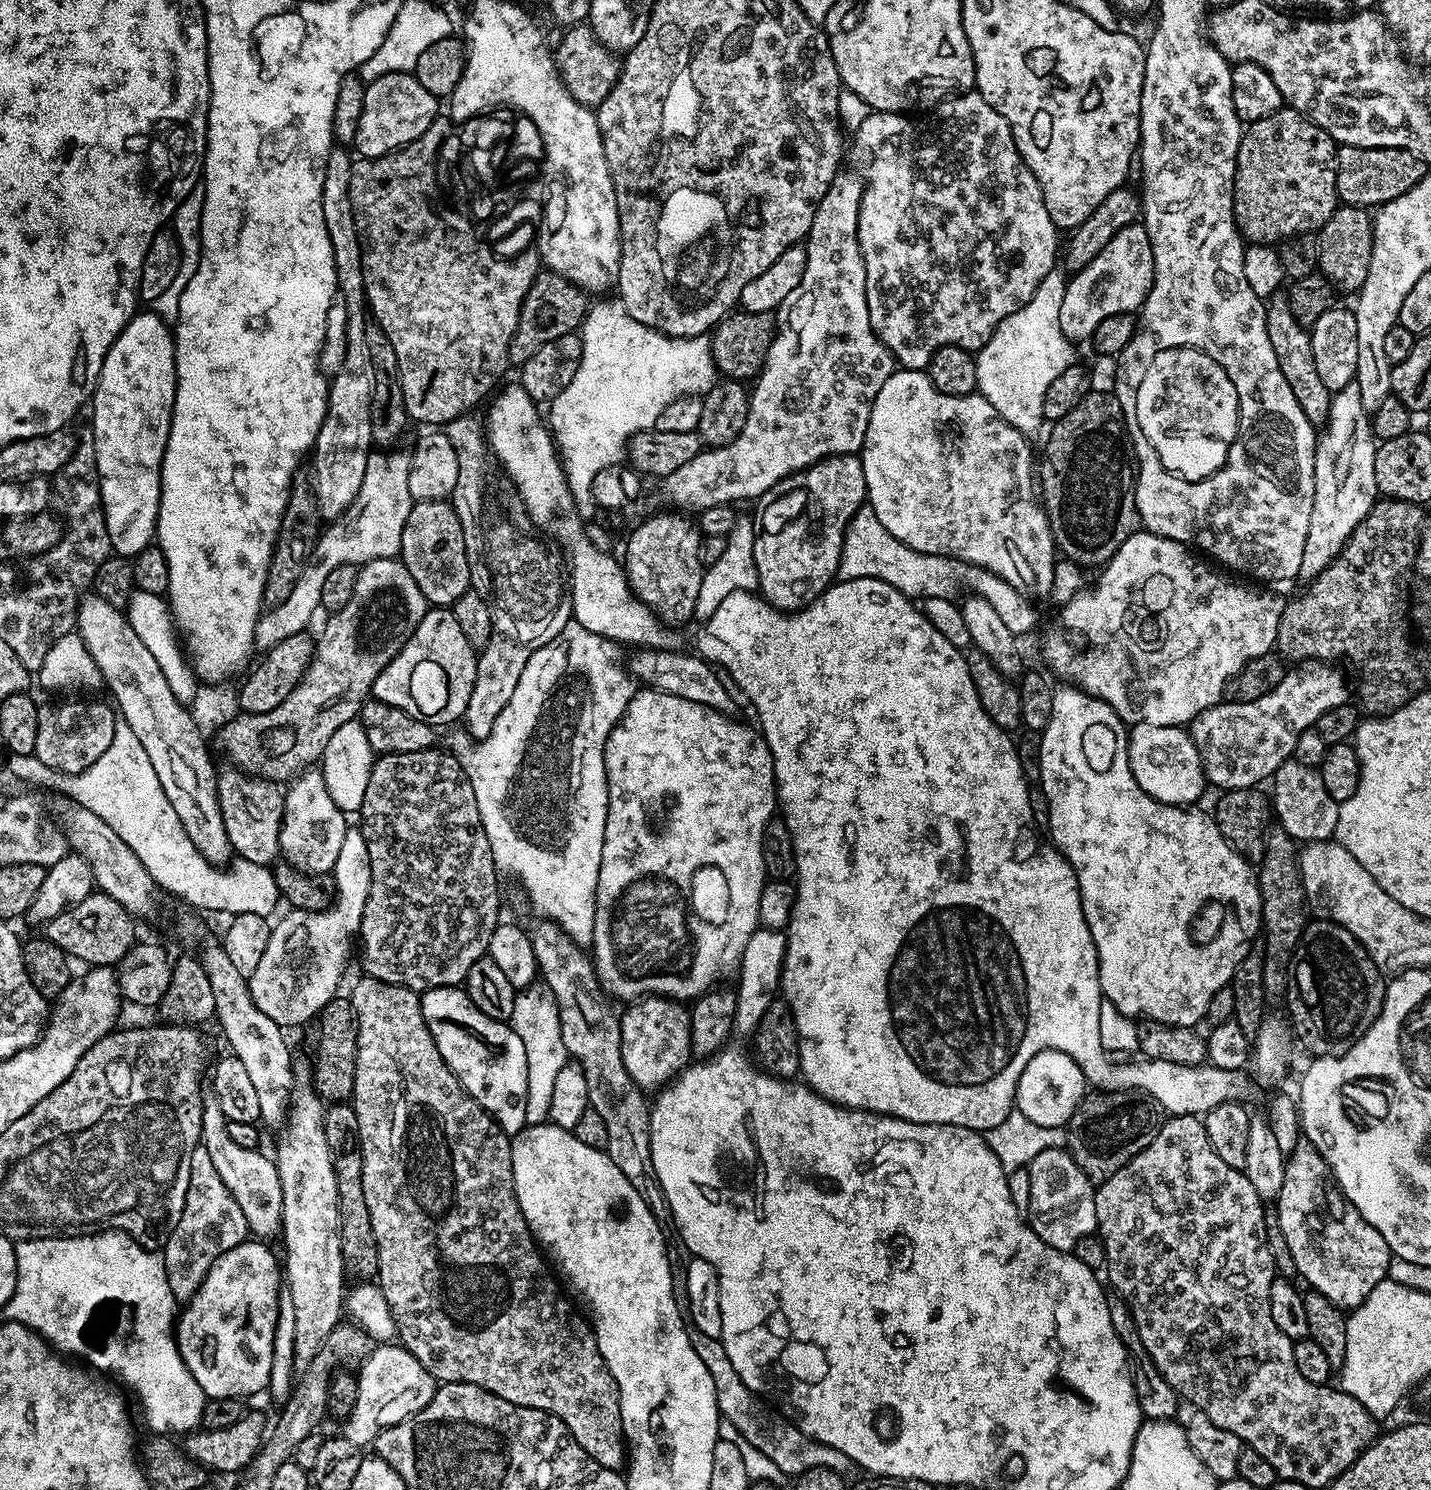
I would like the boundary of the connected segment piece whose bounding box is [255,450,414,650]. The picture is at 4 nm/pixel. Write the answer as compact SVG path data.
M373 450L368 453L366 462L366 474L362 474L362 486L358 486L358 494L354 502L329 526L328 530L319 535L314 547L309 551L308 559L304 562L304 569L300 575L300 581L290 590L290 598L286 602L275 605L271 610L265 611L256 624L255 647L260 650L272 648L282 638L290 638L290 634L298 634L305 631L315 612L321 611L320 599L322 598L322 585L326 583L326 577L330 570L338 570L338 566L354 564L363 566L371 560L393 558L400 551L402 542L402 530L406 526L406 518L410 518L410 510L413 506L413 498L410 494L410 456L407 451L400 450Z

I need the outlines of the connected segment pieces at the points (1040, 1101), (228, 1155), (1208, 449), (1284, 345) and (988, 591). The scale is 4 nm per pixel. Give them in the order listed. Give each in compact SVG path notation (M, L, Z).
M1042 1050L1034 1054L1030 1062L1026 1062L1026 1070L1022 1070L1022 1078L1018 1078L1014 1108L1038 1126L1064 1128L1074 1110L1086 1099L1084 1088L1084 1072L1078 1062L1070 1058L1070 1054L1062 1054L1058 1050Z
M214 1092L205 1093L203 1098L202 1116L202 1147L209 1151L222 1182L230 1190L238 1206L242 1207L242 1214L246 1217L249 1233L260 1240L270 1240L270 1237L281 1233L283 1220L281 1218L284 1203L282 1202L281 1179L278 1178L275 1161L263 1151L252 1150L237 1146L232 1141L226 1126L227 1120L218 1103Z
M1227 370L1205 372L1200 384L1192 384L1192 392L1168 392L1168 440L1148 440L1152 452L1156 452L1156 460L1160 460L1160 468L1164 468L1172 480L1180 478L1180 484L1208 484L1208 480L1220 476L1220 472L1228 468L1228 460L1232 460L1232 444L1240 440L1240 388L1236 388L1236 380L1228 376Z
M1277 294L1267 297L1266 334L1270 334L1270 346L1274 346L1278 366L1282 366L1282 374L1286 374L1286 382L1290 382L1290 390L1294 390L1294 398L1298 398L1306 418L1313 426L1323 425L1328 418L1333 393L1329 392L1322 378L1318 378L1318 372L1314 370L1312 337L1309 329L1299 324L1294 314L1290 314L1287 295Z
M861 506L854 514L854 518L844 531L844 549L840 555L840 580L853 580L854 578L878 578L894 590L909 598L952 598L957 594L956 587L961 584L969 588L969 593L981 596L994 606L995 613L1006 622L1006 626L1015 634L1028 632L1036 624L1036 616L1026 597L1010 582L998 578L994 573L980 568L977 564L965 564L955 556L935 556L922 554L913 548L907 548L882 522L878 522L878 514L867 506Z

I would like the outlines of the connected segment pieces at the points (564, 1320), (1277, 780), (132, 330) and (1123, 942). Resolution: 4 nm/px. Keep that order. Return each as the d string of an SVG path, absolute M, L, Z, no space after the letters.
M367 974L361 977L350 993L358 1030L356 1077L350 1103L358 1118L362 1150L362 1194L366 1194L366 1210L370 1210L370 1226L374 1230L374 1242L378 1250L378 1286L392 1311L399 1343L410 1354L414 1354L422 1366L426 1366L428 1373L437 1382L473 1384L493 1392L498 1398L506 1398L506 1402L554 1414L570 1430L578 1446L582 1446L582 1450L586 1450L586 1454L598 1462L598 1466L620 1472L626 1464L626 1441L618 1386L598 1350L596 1333L592 1331L591 1323L585 1317L583 1320L572 1309L571 1302L560 1293L560 1288L556 1285L557 1277L550 1271L518 1206L518 1198L514 1194L512 1141L509 1133L503 1132L492 1117L482 1110L482 1106L478 1106L478 1102L468 1096L467 1090L460 1085L450 1066L446 1066L442 1054L438 1054L438 1046L434 1046L434 1038L422 1018L420 996L401 984L382 982Z
M1290 759L1278 766L1271 784L1272 810L1275 817L1278 816L1281 831L1302 844L1331 840L1335 837L1340 813L1339 801L1332 799L1327 793L1319 769L1302 766L1302 762Z
M151 310L137 311L132 321L118 334L102 362L96 388L92 391L92 432L100 497L110 534L112 551L117 556L134 557L153 543L160 509L160 471L170 434L176 401L176 341L173 329Z
M1075 686L1057 687L1054 691L1054 714L1050 718L1050 722L1044 728L1040 738L1040 774L1038 777L1039 787L1045 792L1046 802L1049 803L1049 826L1047 831L1052 834L1050 836L1051 843L1056 845L1056 849L1063 854L1070 862L1070 866L1074 870L1074 874L1078 878L1078 886L1080 887L1080 897L1082 898L1082 910L1086 914L1086 922L1090 926L1090 934L1094 938L1094 946L1098 954L1098 978L1100 979L1100 990L1103 999L1109 1000L1117 1007L1124 1016L1133 1018L1143 1018L1144 1020L1157 1020L1163 1024L1173 1024L1179 1028L1195 1028L1199 1020L1204 1019L1206 1014L1206 1006L1210 1006L1210 998L1214 998L1214 994L1218 994L1218 990L1229 987L1232 983L1232 976L1243 958L1252 947L1253 940L1257 939L1262 932L1262 921L1260 918L1260 881L1257 873L1254 871L1253 865L1232 844L1219 832L1213 817L1207 812L1195 812L1196 808L1192 806L1176 807L1170 804L1164 804L1162 801L1156 801L1138 786L1135 781L1134 774L1131 773L1130 758L1127 756L1126 746L1126 725L1119 716L1113 712L1109 704L1102 702L1096 696L1087 696L1086 693L1080 691Z

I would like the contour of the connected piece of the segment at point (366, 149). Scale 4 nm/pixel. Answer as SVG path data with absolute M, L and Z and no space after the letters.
M395 72L371 81L364 89L362 118L354 145L361 157L384 156L397 148L413 144L427 128L438 119L437 96L430 94L411 72Z

